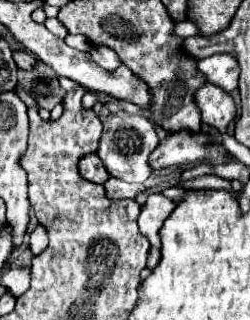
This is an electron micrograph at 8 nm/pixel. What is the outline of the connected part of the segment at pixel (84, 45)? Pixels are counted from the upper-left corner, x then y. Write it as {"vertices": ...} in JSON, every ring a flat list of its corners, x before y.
{"vertices":[[66,35,66,45,70,45,70,47,74,47,74,49,78,49,78,51,88,51,90,49,90,43,86,41,86,37,82,37,82,35]]}

